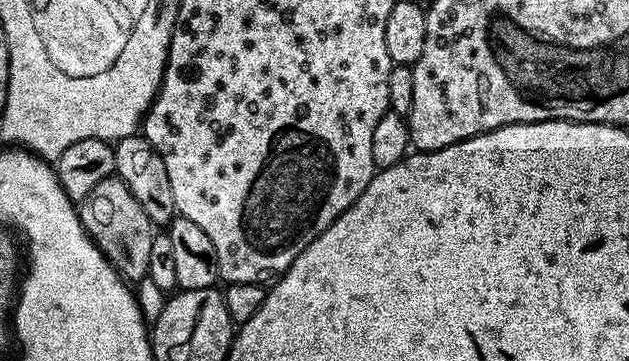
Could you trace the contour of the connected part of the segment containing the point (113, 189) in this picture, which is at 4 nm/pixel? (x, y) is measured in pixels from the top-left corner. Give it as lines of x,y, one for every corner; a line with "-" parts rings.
118,176
102,180
79,203
80,219
92,243
108,257
108,263
120,273
120,277
129,283
139,283
148,277
150,264
150,244
154,237
152,221
142,212
142,204
134,200
134,192

